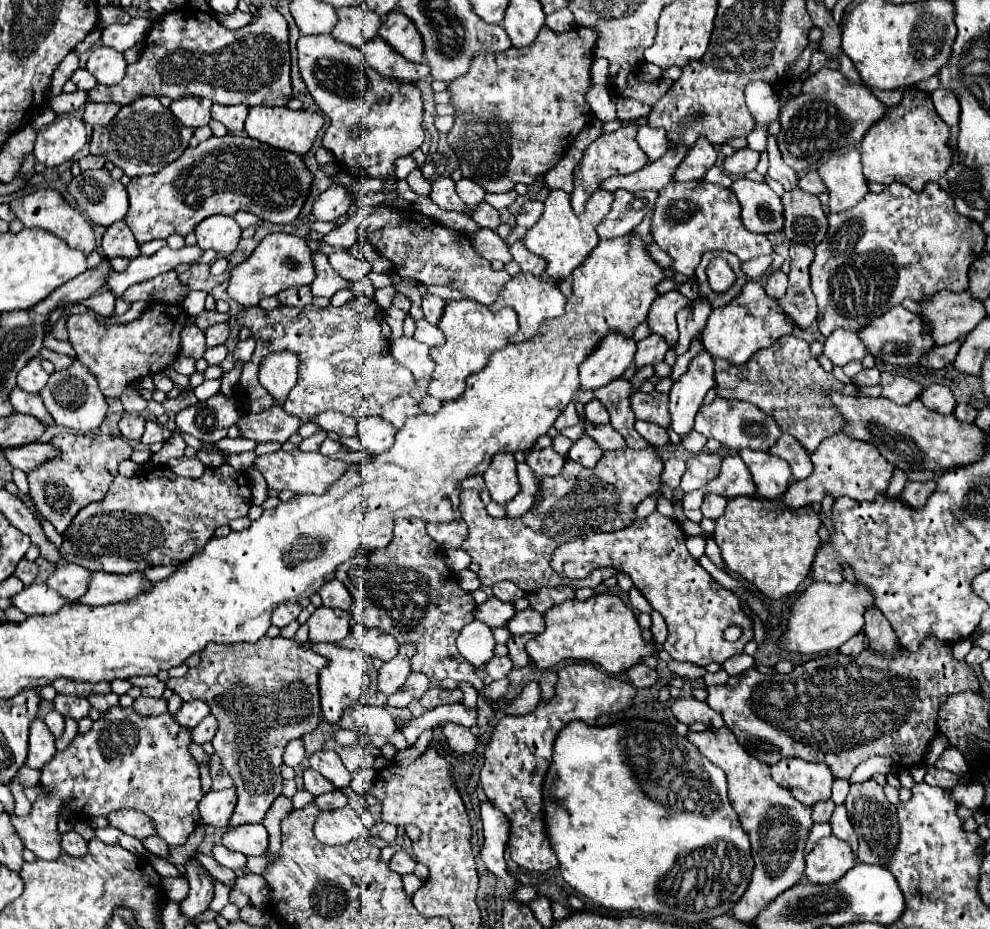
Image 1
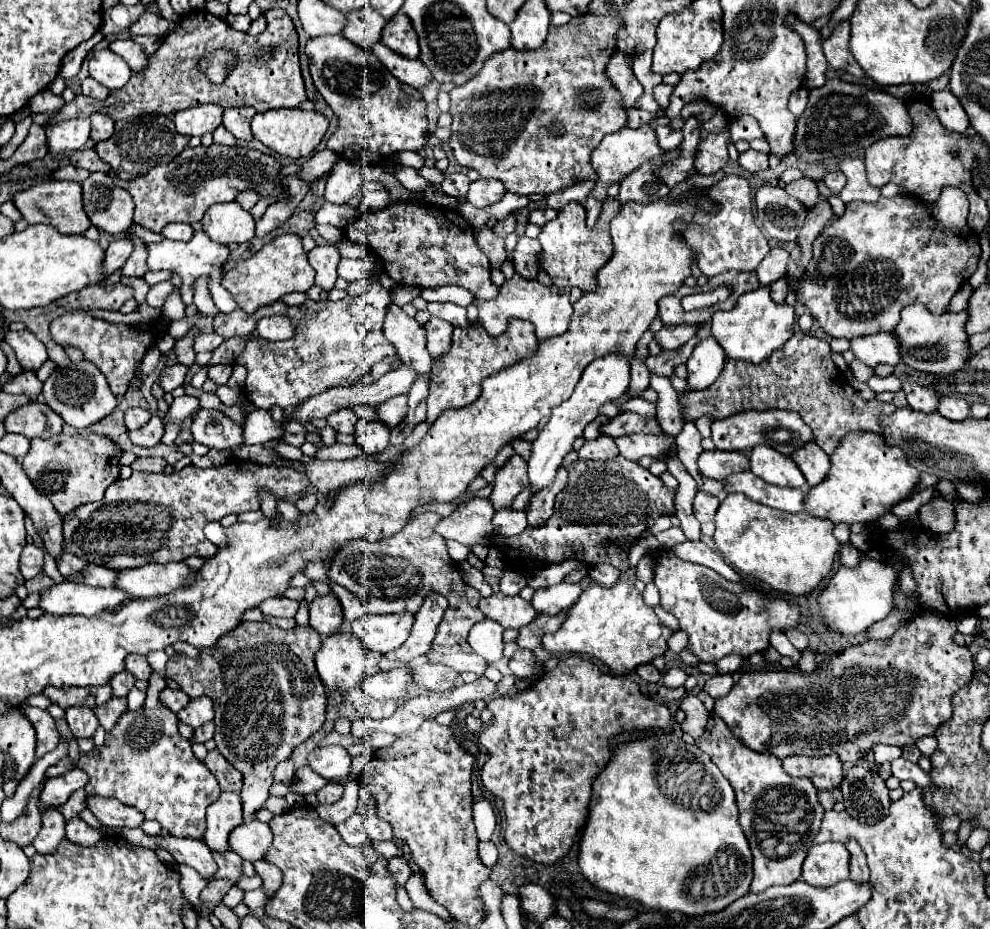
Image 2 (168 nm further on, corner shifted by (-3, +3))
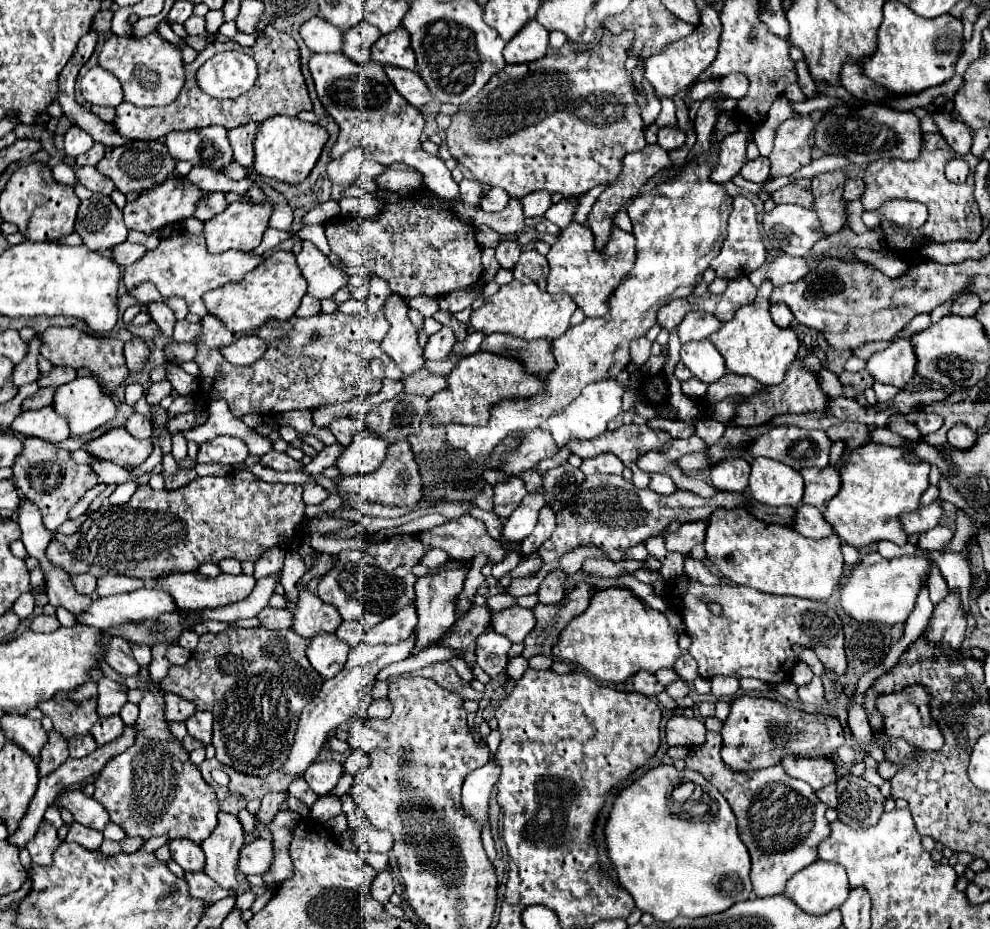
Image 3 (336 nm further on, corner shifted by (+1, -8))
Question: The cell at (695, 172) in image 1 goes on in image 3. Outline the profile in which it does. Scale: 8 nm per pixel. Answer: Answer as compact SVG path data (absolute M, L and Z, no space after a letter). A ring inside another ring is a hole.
M744 122L736 132L728 134L720 140L720 160L712 172L712 182L730 182L744 166L746 158L746 146L748 138L752 134L752 126Z

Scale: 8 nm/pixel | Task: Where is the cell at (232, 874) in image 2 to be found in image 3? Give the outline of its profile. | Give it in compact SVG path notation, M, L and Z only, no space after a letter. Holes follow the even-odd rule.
M186 872L184 878L186 878L188 886L190 886L190 894L192 894L194 898L200 898L202 902L208 902L208 906L212 906L214 902L218 902L218 900L222 900L222 898L226 898L226 896L236 894L234 890L224 890L224 888L220 888L212 878L208 878L208 876L202 874L202 872L196 872L196 874L188 874L188 872Z

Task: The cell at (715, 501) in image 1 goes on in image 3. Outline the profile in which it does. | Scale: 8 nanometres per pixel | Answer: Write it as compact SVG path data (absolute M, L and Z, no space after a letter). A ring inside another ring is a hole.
M686 522L686 524L680 524L678 530L666 532L666 536L664 536L666 548L670 552L688 554L692 550L692 546L704 542L704 530L706 530L704 522Z

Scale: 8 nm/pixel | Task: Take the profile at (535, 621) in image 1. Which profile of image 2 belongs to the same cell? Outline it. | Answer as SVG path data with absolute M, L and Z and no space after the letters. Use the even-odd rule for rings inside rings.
M560 583L548 589L538 589L532 597L532 607L536 615L558 615L568 609L582 593L582 585Z

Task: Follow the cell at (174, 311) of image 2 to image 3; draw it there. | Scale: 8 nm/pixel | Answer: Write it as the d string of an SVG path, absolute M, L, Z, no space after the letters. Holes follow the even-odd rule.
M166 298L166 304L172 306L176 320L184 320L184 316L188 314L188 306L186 306L186 302L180 300L180 298Z

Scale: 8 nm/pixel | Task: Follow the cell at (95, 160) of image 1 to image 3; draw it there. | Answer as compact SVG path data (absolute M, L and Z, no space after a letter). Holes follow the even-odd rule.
M74 164L74 168L76 168L76 176L78 176L80 184L84 184L88 190L102 192L106 196L110 196L114 192L114 182L110 178L106 178L104 174L100 174L96 168L92 168L92 166L82 166L80 168L76 164Z

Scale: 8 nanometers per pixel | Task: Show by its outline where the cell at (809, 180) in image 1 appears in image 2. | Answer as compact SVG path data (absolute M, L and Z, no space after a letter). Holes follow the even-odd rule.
M830 171L830 173L826 173L826 175L822 177L822 181L824 181L824 185L826 185L832 193L840 193L842 187L846 185L846 177L844 177L840 171Z

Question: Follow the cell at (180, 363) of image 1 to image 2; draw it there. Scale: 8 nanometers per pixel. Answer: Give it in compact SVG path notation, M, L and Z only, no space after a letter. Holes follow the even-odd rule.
M174 365L174 367L170 367L164 375L162 375L162 379L160 379L160 383L162 383L162 389L166 391L166 393L170 393L172 389L176 389L176 387L180 387L182 383L184 383L184 377L186 377L186 373L188 373L188 365Z

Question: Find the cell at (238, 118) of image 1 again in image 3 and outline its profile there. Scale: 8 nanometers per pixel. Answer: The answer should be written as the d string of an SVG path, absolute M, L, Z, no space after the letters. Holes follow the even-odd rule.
M248 122L248 124L238 126L228 132L232 150L234 150L234 160L244 168L250 168L254 162L254 136L256 136L256 132L258 132L256 122Z

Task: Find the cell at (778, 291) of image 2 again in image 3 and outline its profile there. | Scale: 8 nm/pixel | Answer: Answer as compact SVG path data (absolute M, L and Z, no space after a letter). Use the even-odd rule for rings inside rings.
M774 304L770 306L770 314L772 314L772 320L776 326L780 328L790 328L792 320L794 320L794 314L788 310L788 306L784 304Z

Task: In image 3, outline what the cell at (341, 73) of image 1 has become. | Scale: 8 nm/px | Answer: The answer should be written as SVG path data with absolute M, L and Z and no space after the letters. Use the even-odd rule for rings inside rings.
M342 52L312 54L310 72L322 106L340 126L340 136L332 148L332 158L340 158L344 152L362 146L366 150L366 158L378 160L382 166L406 164L408 168L422 174L424 186L436 192L436 196L464 204L460 200L458 184L454 182L444 160L440 156L424 152L420 146L420 132L424 128L424 118L420 110L404 102L380 62L360 66L348 60Z

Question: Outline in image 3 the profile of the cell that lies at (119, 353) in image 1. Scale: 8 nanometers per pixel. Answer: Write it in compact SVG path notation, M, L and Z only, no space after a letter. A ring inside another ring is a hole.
M48 328L40 336L42 348L40 354L52 362L52 366L72 366L72 368L90 368L100 382L106 394L112 394L126 378L126 362L124 362L124 342L104 336L90 336L80 332L78 328Z

